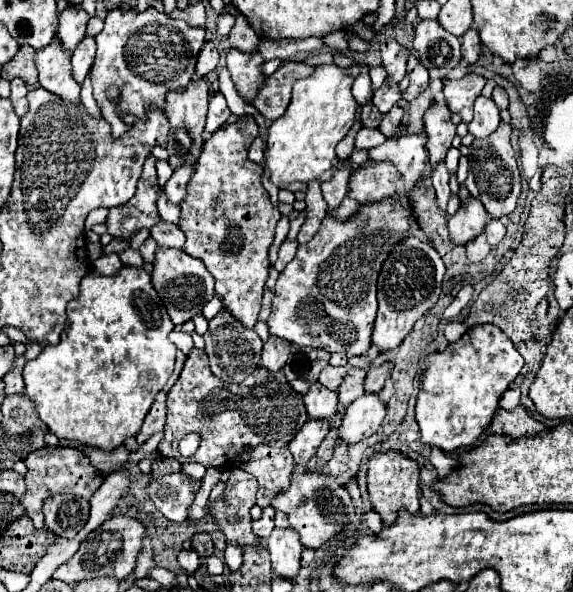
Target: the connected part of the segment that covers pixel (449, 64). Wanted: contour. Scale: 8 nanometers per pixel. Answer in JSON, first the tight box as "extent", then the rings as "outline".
{"extent":[414,19,462,79],"outline":[[[426,19],[416,25],[414,49],[420,63],[430,71],[430,79],[446,79],[462,59],[460,39],[444,31],[434,19]]]}

